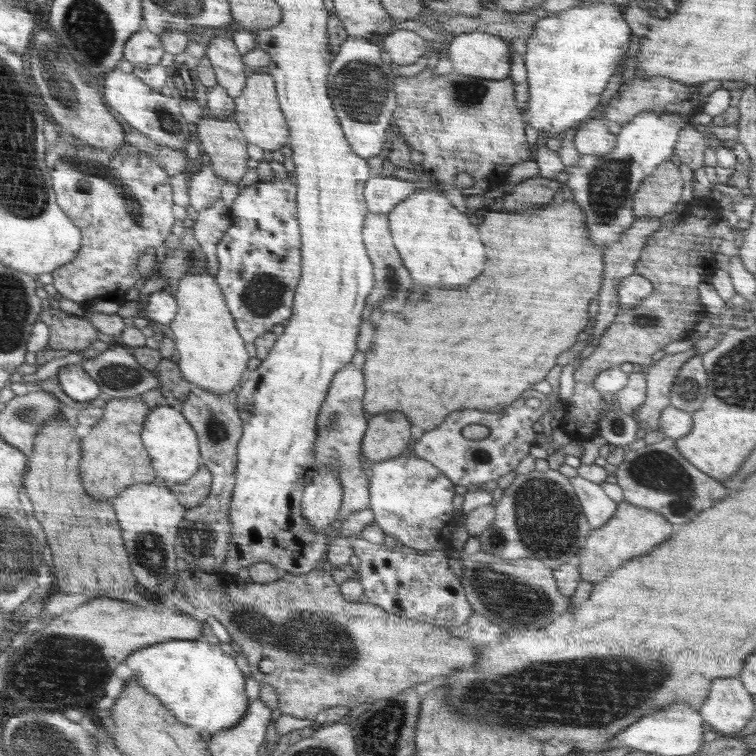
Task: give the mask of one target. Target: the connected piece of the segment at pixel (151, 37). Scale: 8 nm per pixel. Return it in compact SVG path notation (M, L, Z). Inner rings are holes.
M139 30L127 40L124 58L133 67L148 68L158 65L166 51L162 38L147 30Z

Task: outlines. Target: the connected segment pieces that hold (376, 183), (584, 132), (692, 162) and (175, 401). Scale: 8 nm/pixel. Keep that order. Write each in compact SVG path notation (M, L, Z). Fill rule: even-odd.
M374 176L365 183L365 196L371 214L387 215L398 203L409 194L426 187L431 180L422 179L415 182L398 180L394 177ZM420 182L420 184L418 184Z
M601 116L584 122L576 129L572 143L580 155L610 155L618 143L618 137L609 132L608 121Z
M690 124L678 133L674 155L678 156L681 164L691 169L693 182L697 181L697 174L705 167L703 159L707 147L706 138L703 138L702 134Z
M162 359L154 371L158 374L160 391L171 407L180 408L188 398L193 387L192 382L184 380L179 366L169 359Z

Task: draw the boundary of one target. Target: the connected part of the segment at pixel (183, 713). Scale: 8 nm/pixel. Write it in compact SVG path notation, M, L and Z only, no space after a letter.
M173 639L138 649L127 658L137 681L156 695L178 721L217 734L238 725L244 718L249 698L244 692L244 676L234 658L226 656L219 646L198 640Z

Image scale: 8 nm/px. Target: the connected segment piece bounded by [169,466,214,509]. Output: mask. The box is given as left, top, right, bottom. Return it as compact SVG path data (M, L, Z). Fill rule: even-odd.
M200 466L199 469L200 472L196 471L196 476L192 476L192 480L169 485L171 491L178 497L179 503L189 509L201 505L210 494L211 484L214 482L214 476L209 469L204 466Z

